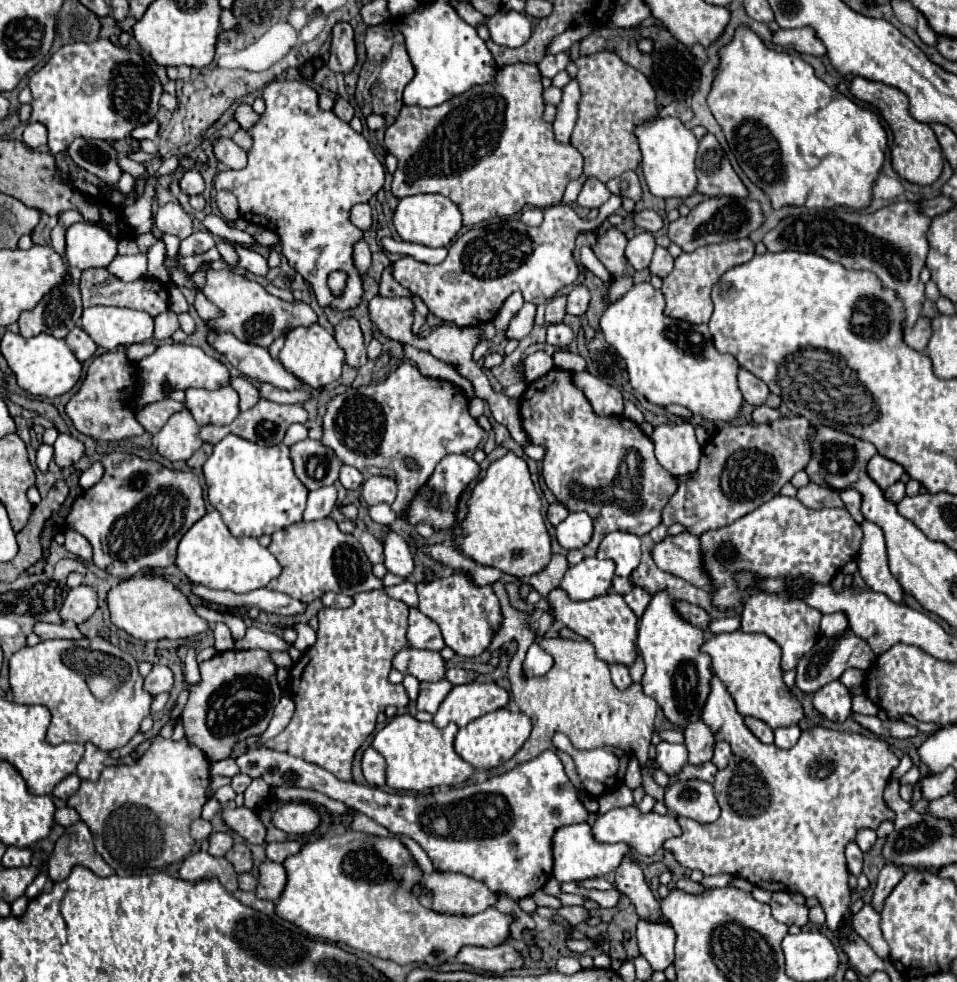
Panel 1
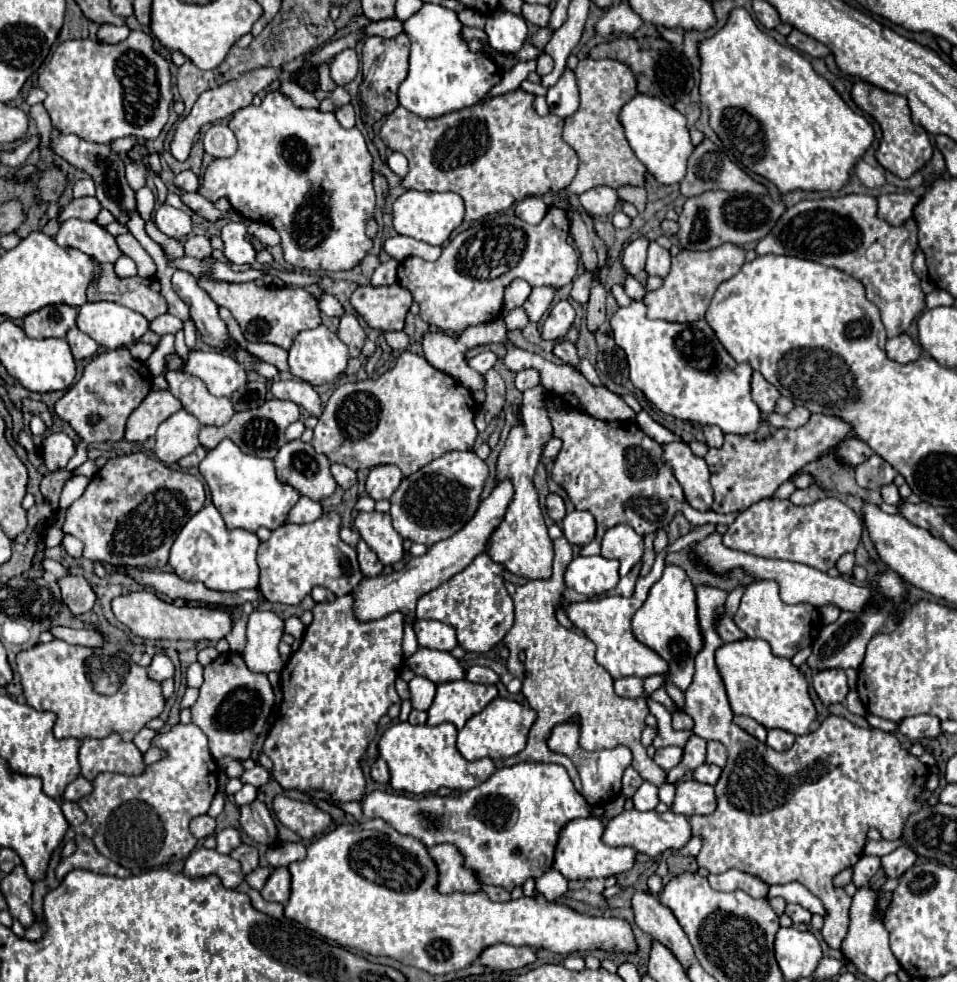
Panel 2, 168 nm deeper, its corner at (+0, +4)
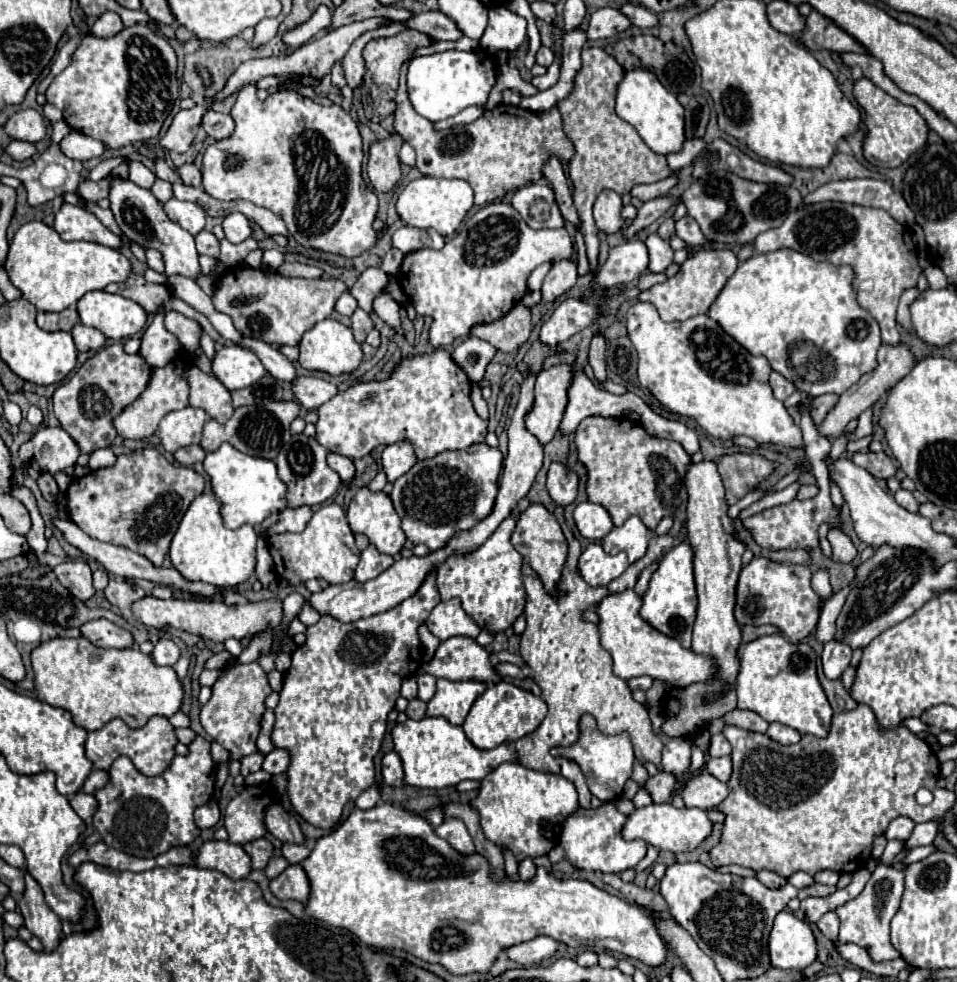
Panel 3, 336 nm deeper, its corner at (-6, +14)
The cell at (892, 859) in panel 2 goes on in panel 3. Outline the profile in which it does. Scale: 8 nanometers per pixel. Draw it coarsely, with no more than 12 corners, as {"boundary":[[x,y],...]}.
{"boundary":[[936,822],[916,824],[904,848],[928,846],[938,834]]}

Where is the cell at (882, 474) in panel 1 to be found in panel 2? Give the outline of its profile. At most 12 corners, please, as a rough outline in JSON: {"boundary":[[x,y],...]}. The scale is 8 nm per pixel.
{"boundary":[[878,454],[856,466],[862,488],[880,490],[898,472]]}

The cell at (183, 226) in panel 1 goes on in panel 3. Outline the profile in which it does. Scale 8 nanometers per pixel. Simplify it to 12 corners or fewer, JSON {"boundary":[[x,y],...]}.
{"boundary":[[178,198],[164,204],[172,222],[194,236],[204,228],[206,212]]}

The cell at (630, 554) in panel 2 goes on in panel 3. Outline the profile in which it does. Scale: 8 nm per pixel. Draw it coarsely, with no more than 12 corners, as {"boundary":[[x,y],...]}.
{"boundary":[[630,516],[602,540],[608,554],[624,550],[632,564],[646,554],[652,530]]}

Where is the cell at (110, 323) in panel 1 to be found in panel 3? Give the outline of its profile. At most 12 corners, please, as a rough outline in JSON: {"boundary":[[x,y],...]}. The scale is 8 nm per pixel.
{"boundary":[[94,290],[78,300],[82,324],[122,340],[146,326],[144,308]]}

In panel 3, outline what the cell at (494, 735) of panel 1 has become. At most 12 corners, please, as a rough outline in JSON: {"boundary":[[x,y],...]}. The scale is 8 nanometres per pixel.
{"boundary":[[510,682],[490,684],[462,728],[490,750],[532,734],[542,698]]}

